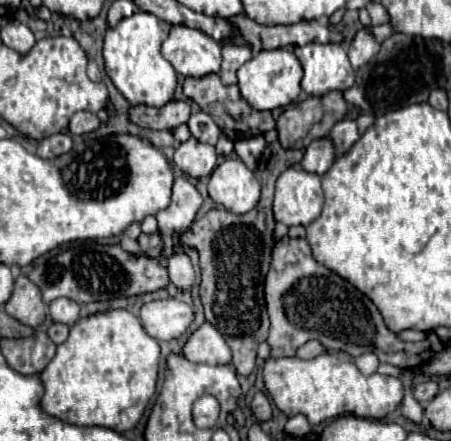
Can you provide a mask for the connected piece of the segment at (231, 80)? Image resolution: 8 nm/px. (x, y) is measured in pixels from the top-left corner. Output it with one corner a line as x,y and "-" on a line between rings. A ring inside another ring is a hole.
224,44
222,46
222,68
218,72
224,84
236,84
238,68
252,58
252,52
244,44

